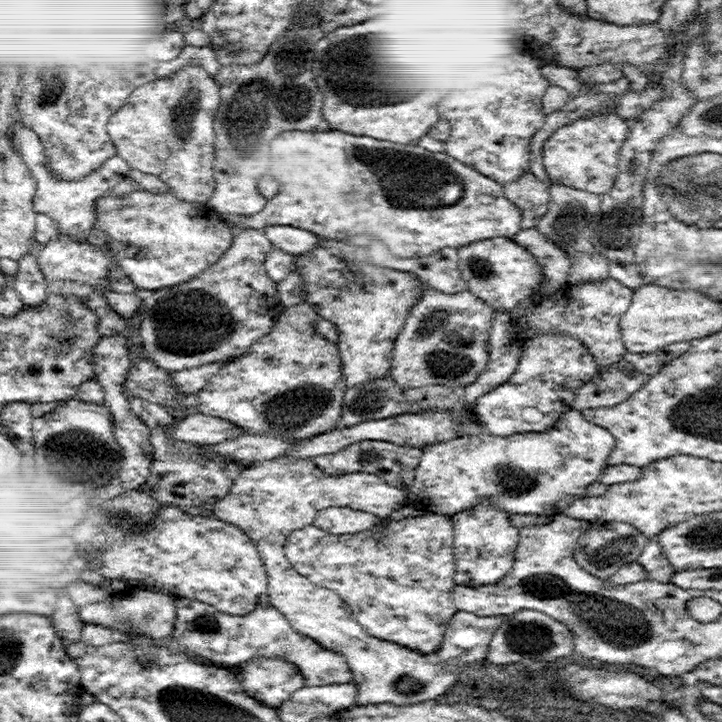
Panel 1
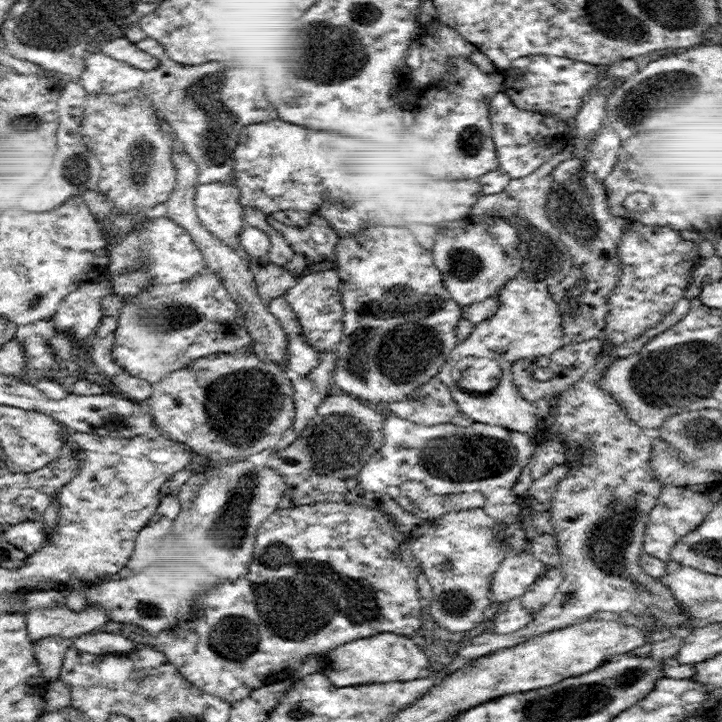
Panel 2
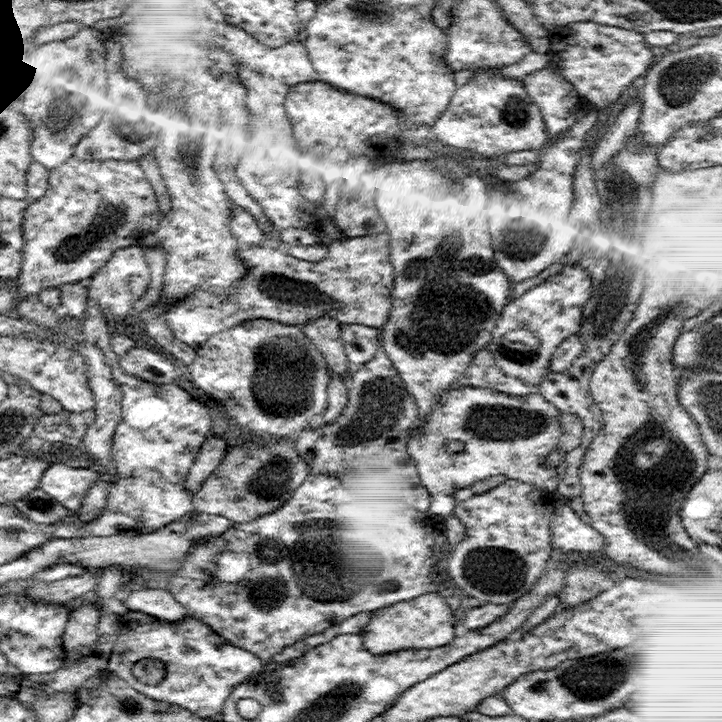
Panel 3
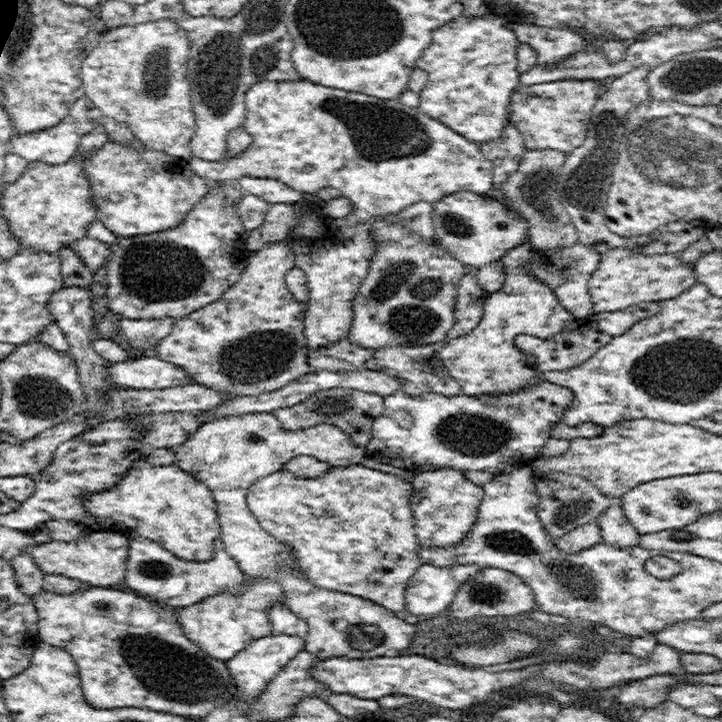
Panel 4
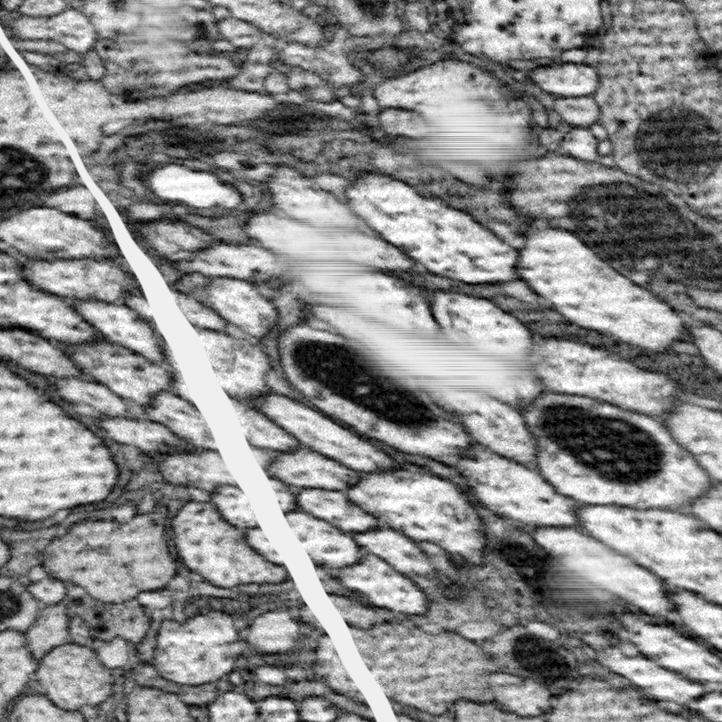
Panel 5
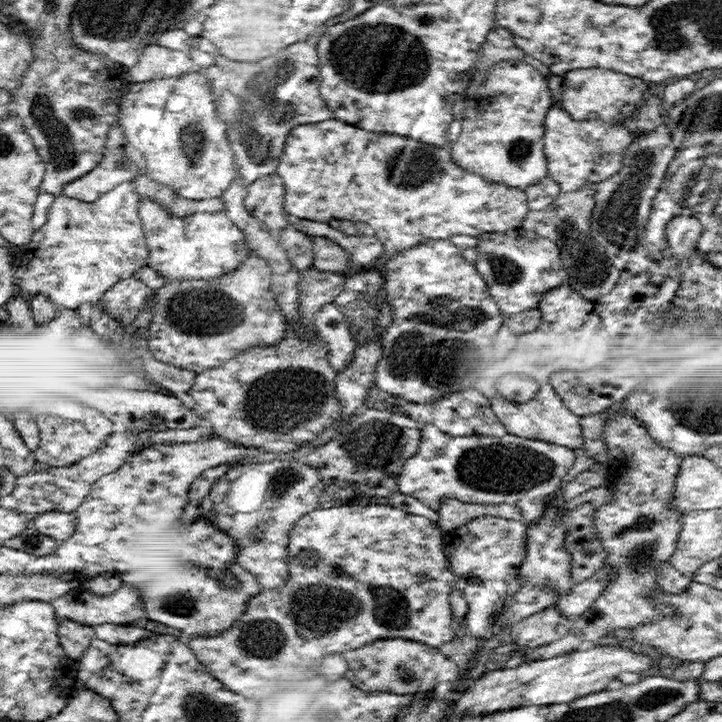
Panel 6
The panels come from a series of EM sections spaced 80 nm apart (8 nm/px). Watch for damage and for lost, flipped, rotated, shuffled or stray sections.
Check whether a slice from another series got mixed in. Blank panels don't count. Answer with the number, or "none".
5

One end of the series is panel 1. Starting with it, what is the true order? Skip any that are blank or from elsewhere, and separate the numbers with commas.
1, 4, 6, 2, 3

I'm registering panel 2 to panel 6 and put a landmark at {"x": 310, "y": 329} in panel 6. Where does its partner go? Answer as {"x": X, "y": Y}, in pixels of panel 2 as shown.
{"x": 268, "y": 327}

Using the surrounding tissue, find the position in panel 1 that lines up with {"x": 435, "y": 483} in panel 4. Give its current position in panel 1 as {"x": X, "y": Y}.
{"x": 473, "y": 529}

